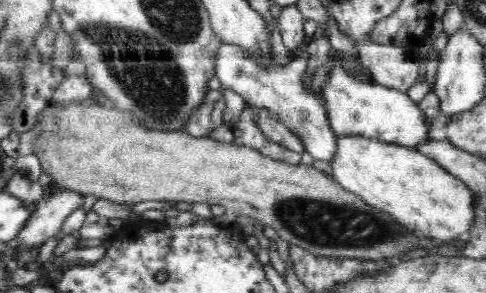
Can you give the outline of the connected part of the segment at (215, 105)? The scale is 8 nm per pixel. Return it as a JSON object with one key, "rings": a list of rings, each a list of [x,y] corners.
{"rings":[[[208,90],[203,102],[192,110],[185,131],[197,138],[210,138],[211,131],[223,124],[225,111],[221,90]]]}

